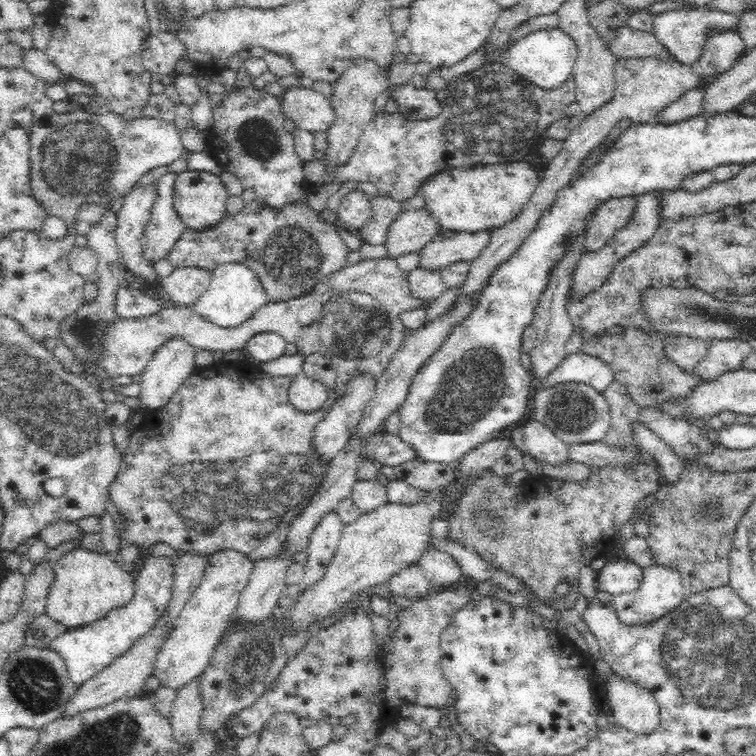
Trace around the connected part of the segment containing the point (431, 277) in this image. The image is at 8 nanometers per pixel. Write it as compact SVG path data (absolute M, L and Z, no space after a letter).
M416 267L407 273L407 279L410 295L420 301L432 302L447 289L439 270L431 271Z

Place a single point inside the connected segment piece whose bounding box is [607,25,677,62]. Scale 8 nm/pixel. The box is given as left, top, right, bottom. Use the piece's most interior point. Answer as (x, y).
(625, 43)

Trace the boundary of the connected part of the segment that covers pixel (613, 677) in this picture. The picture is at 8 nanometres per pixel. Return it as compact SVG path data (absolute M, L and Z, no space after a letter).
M615 672L606 678L606 698L616 722L636 734L648 734L660 722L654 695Z

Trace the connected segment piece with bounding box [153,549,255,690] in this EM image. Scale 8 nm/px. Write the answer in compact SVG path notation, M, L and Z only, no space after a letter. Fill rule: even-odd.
M225 549L207 558L207 568L198 588L180 611L173 631L158 651L153 678L158 679L161 685L177 690L202 674L228 627L227 621L238 606L254 564L248 555L234 549Z

